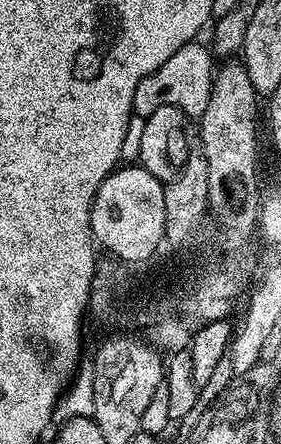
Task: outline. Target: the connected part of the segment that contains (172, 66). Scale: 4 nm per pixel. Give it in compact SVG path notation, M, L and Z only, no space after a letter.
M191 40L179 47L179 51L175 51L175 55L171 55L171 59L167 59L167 63L159 67L159 71L151 71L151 75L147 75L139 83L139 87L135 87L133 112L138 118L144 119L153 115L159 107L179 108L189 119L200 119L203 111L207 111L207 103L213 90L215 57L206 46L205 50L197 44L196 40Z

